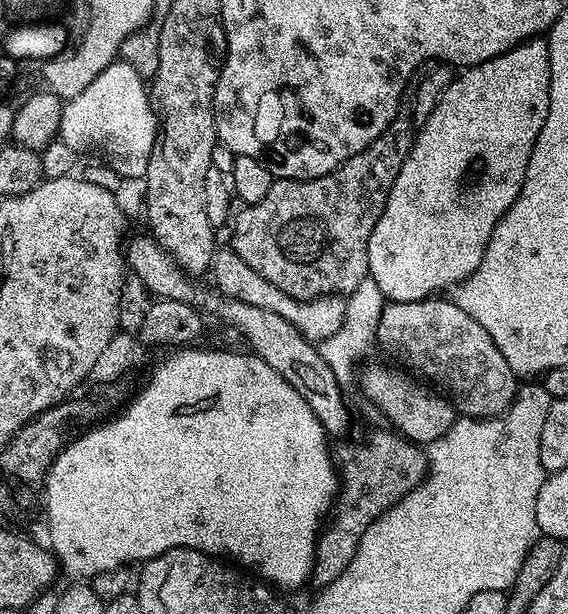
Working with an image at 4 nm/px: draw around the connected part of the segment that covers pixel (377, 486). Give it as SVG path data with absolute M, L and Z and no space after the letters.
M387 429L369 434L364 441L347 441L336 449L334 446L333 460L339 475L339 492L333 512L319 534L313 570L316 586L333 583L333 579L337 579L341 571L345 571L345 567L355 558L361 535L365 535L367 528L424 479L424 450L416 442Z

